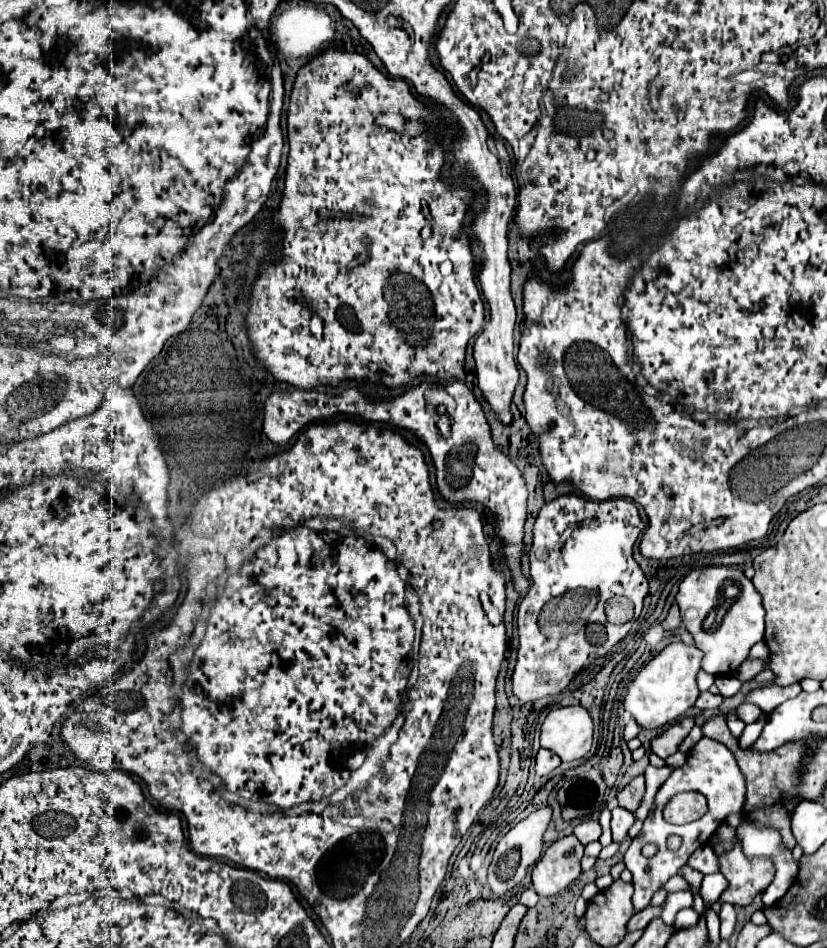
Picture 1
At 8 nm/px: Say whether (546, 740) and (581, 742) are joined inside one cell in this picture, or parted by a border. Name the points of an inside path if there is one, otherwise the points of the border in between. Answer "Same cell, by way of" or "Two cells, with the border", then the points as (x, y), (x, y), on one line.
Same cell, by way of (564, 735)

